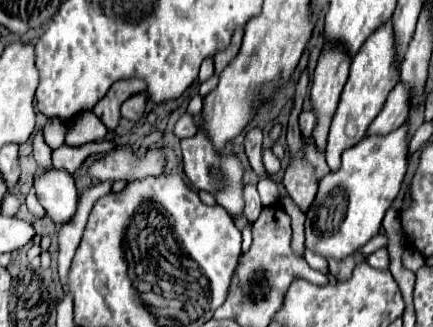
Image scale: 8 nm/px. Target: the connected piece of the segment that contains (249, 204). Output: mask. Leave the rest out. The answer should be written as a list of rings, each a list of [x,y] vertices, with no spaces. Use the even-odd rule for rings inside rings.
[[[244,184],[244,214],[250,222],[254,222],[258,218],[262,210],[262,202],[258,196],[258,190],[254,184]]]

